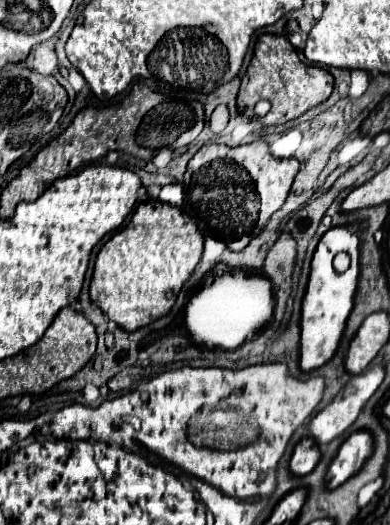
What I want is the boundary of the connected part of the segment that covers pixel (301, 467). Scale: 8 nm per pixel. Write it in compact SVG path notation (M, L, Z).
M302 439L296 447L294 447L294 453L288 461L288 471L294 475L294 477L304 477L308 475L316 463L318 463L318 447L314 447L314 443L310 443L310 439Z

